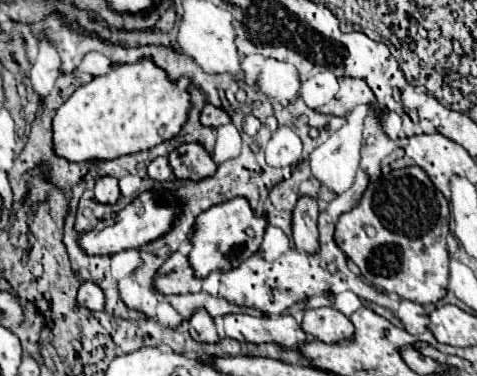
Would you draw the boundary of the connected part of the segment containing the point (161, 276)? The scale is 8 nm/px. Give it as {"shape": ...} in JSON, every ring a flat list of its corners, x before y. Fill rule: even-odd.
{"shape":[[171,253,167,261,157,269,153,277,153,289,163,295,193,293,201,291,201,279,193,279,193,271,189,271,185,255]]}

